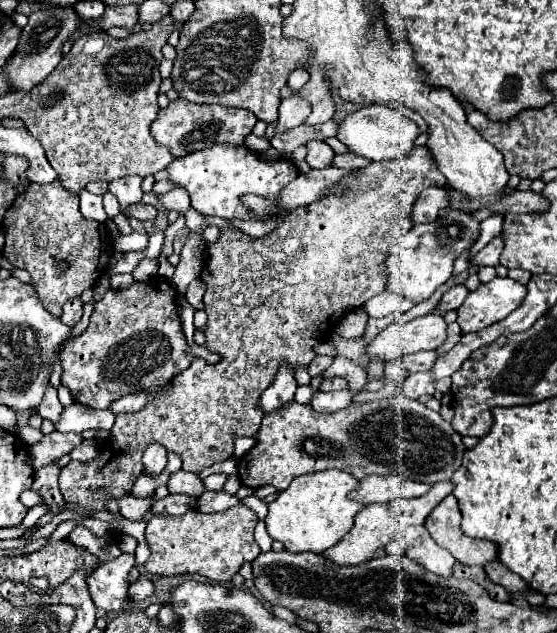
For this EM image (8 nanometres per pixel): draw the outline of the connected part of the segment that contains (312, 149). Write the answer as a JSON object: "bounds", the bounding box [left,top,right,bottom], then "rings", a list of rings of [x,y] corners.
{"bounds":[305,140,335,168],"rings":[[[311,140],[305,144],[307,146],[307,164],[311,168],[325,168],[325,166],[331,166],[333,164],[333,156],[335,152],[321,140]]]}

